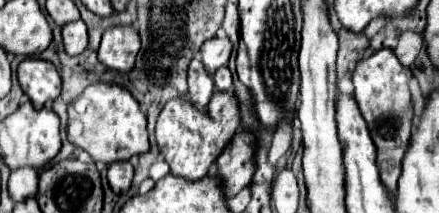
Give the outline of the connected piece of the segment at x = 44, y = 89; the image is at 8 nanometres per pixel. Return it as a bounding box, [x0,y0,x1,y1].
[18,58,60,110]

